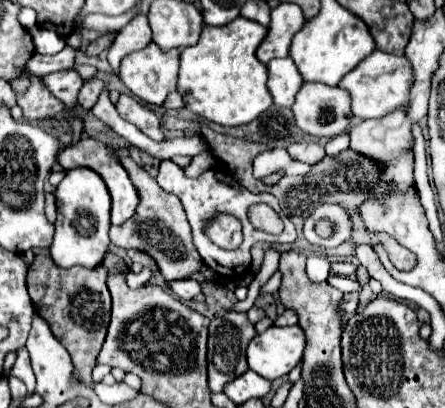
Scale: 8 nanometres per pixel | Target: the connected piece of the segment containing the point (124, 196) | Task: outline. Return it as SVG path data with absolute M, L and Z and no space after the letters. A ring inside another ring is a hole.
M83 136L77 144L69 144L67 148L63 148L63 150L59 152L57 160L59 160L59 164L61 164L65 170L85 166L85 168L95 170L95 172L103 178L103 182L107 184L107 190L109 190L109 194L111 194L111 200L113 200L113 204L111 204L111 224L123 224L127 218L131 218L131 214L135 214L135 206L137 206L137 202L139 202L137 190L135 190L135 186L131 184L125 168L123 168L121 162L113 156L113 152L111 152L111 148L109 148L107 144L103 144L103 142L97 140L97 138Z

